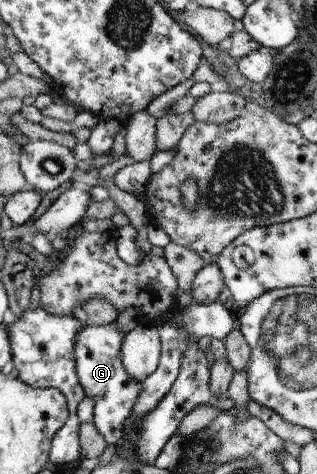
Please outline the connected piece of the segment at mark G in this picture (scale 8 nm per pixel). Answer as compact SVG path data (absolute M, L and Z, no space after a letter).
M116 323L110 325L84 325L82 331L76 337L76 372L80 386L94 401L93 421L96 429L102 433L102 437L108 440L117 440L121 436L121 429L130 411L142 391L140 382L134 381L122 367L120 359L120 347L124 341L124 335Z

